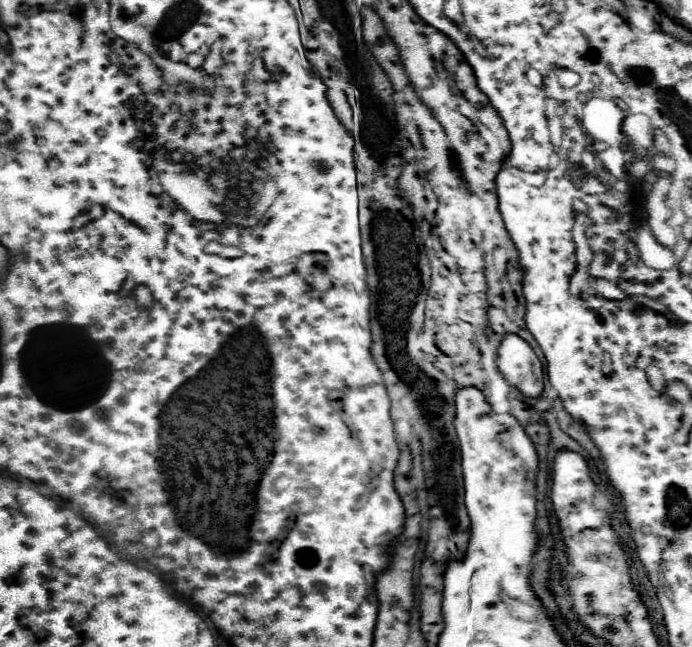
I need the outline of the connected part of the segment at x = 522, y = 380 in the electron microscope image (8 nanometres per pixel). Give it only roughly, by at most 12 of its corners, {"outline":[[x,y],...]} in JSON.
{"outline":[[505,334],[499,372],[523,396],[543,392],[543,364],[517,334]]}

